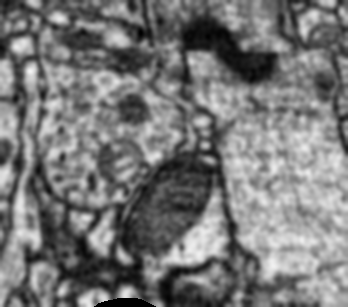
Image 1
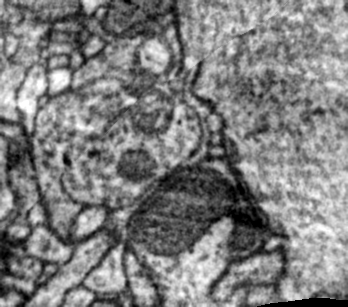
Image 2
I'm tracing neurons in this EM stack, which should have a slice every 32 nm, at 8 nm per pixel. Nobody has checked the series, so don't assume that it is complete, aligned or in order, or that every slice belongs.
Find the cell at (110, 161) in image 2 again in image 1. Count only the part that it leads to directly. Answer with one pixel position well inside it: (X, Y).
(100, 130)

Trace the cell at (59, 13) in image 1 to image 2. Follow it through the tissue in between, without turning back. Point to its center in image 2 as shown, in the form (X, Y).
(93, 47)

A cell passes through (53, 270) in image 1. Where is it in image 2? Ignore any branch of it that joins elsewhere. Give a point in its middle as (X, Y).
(41, 241)

